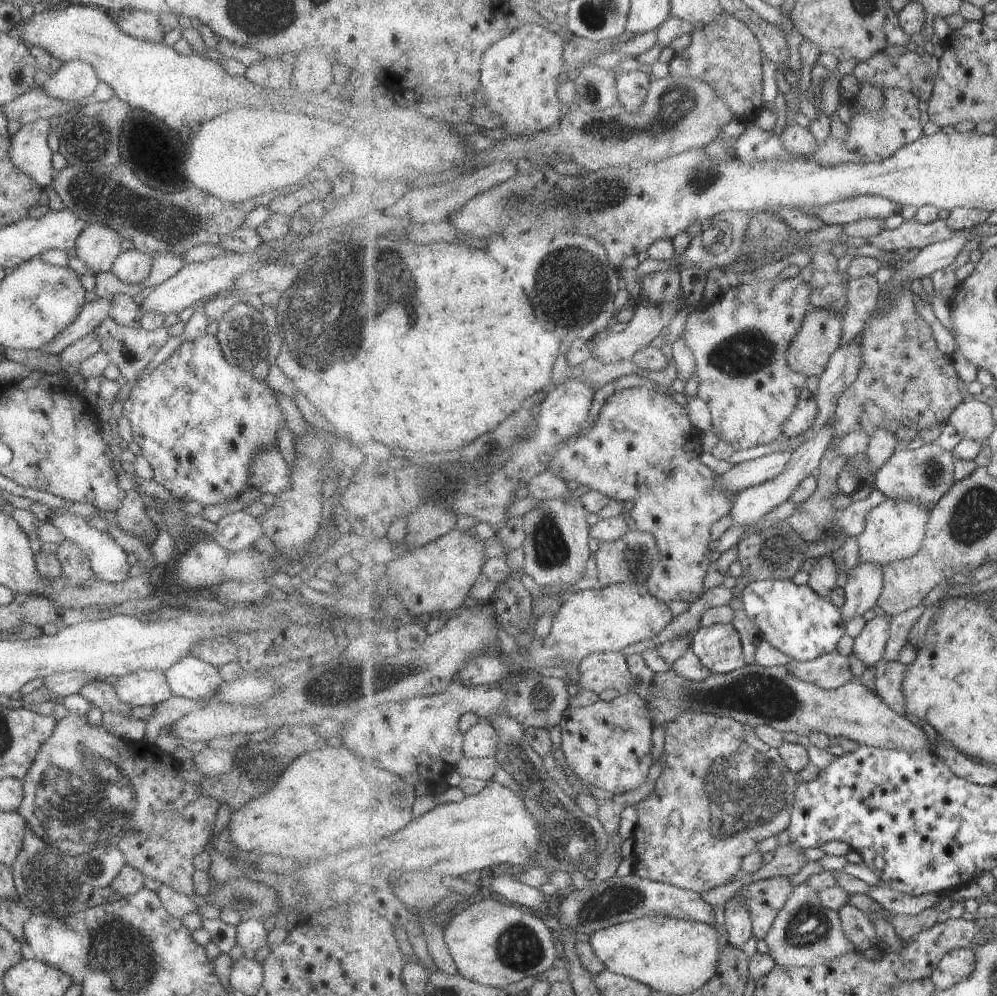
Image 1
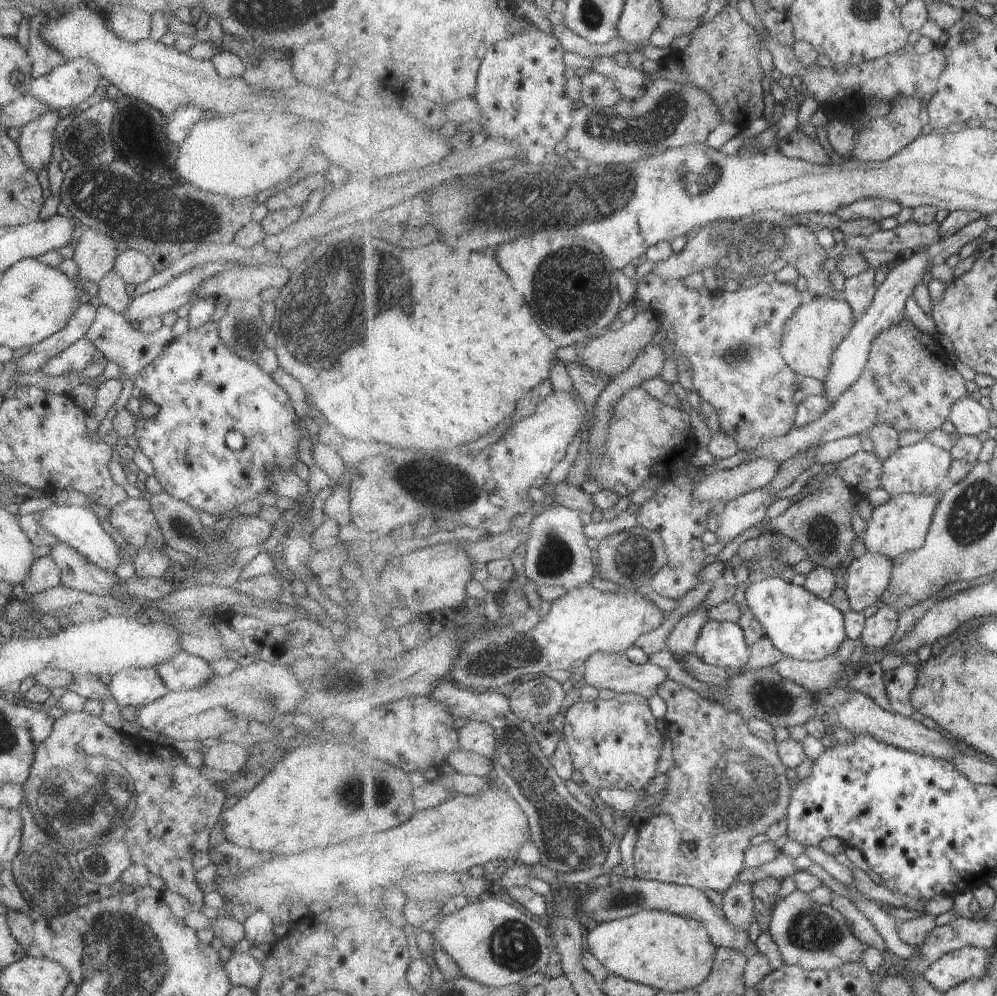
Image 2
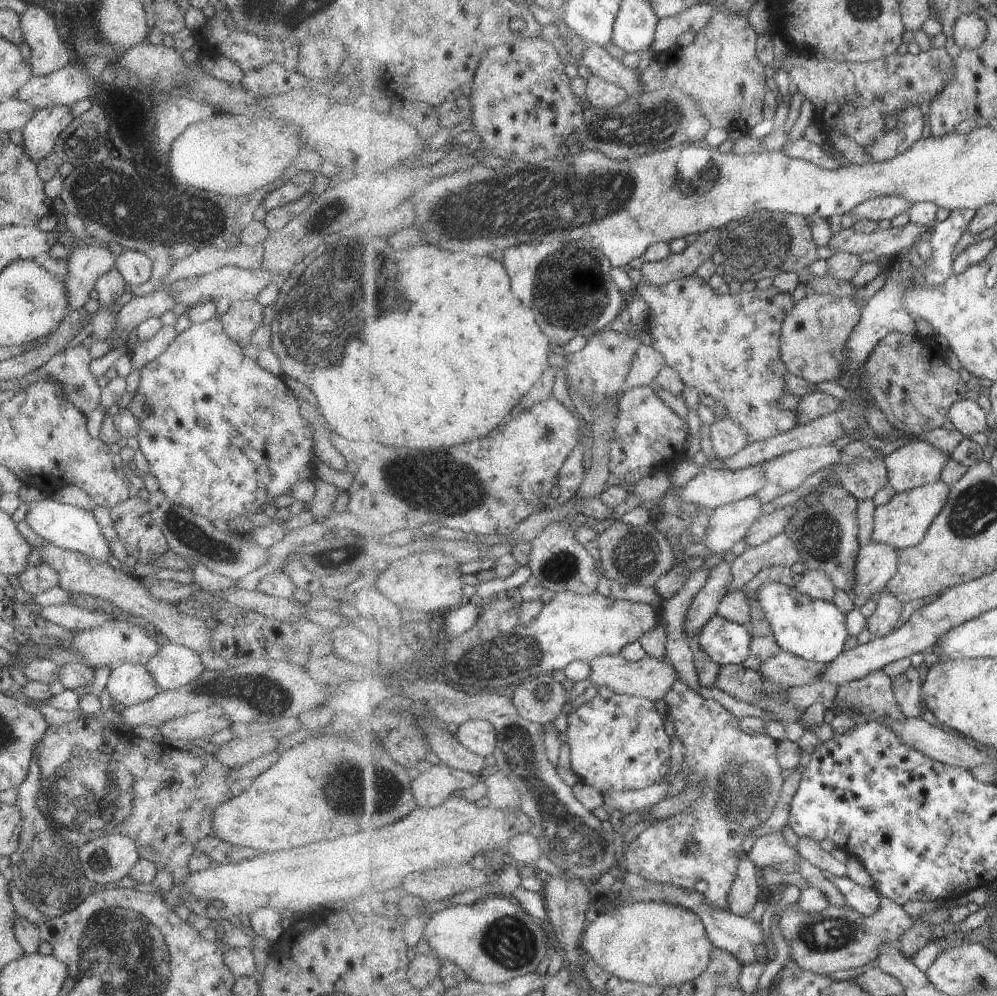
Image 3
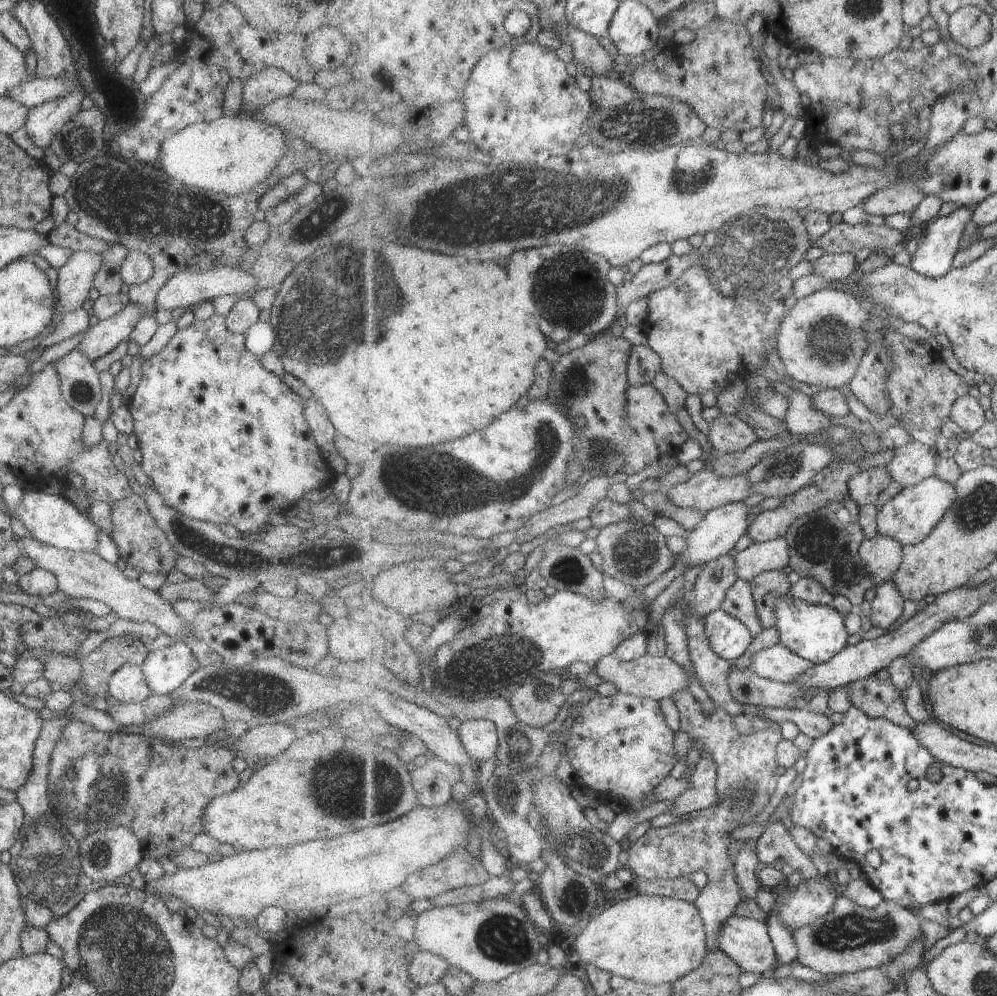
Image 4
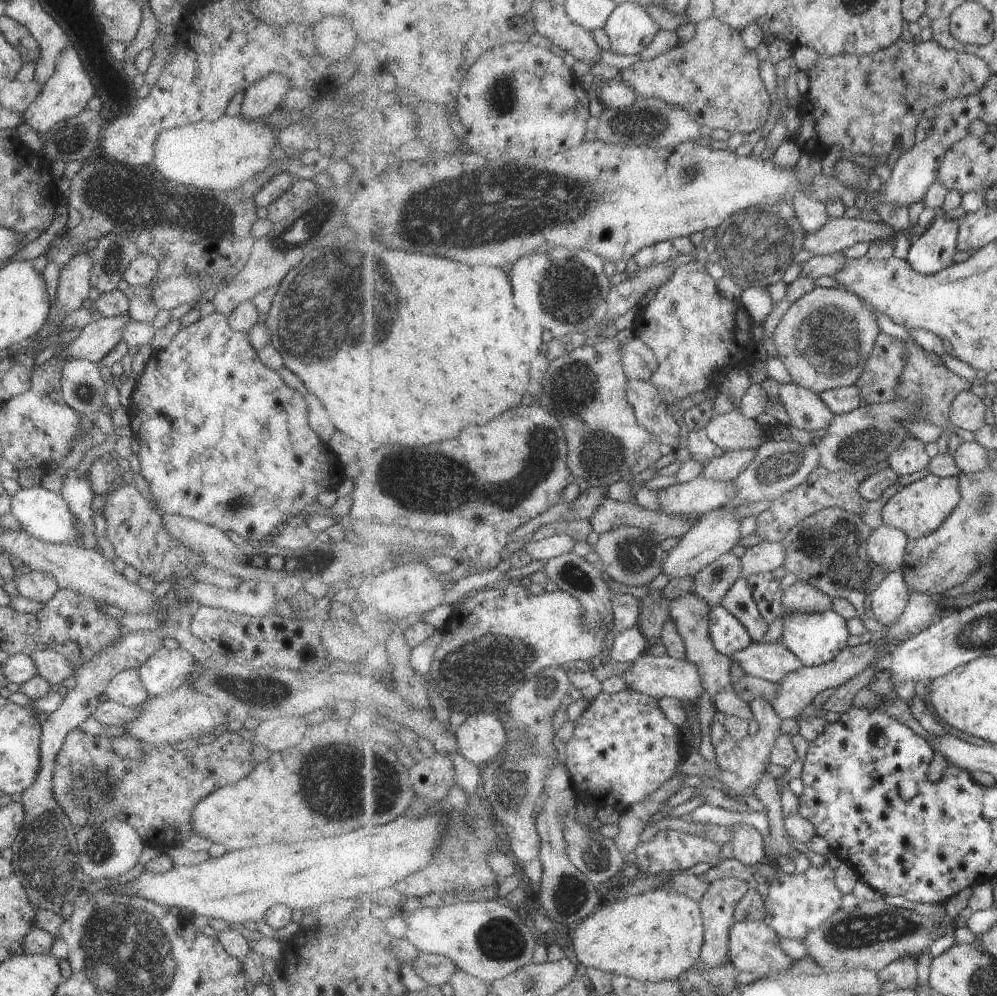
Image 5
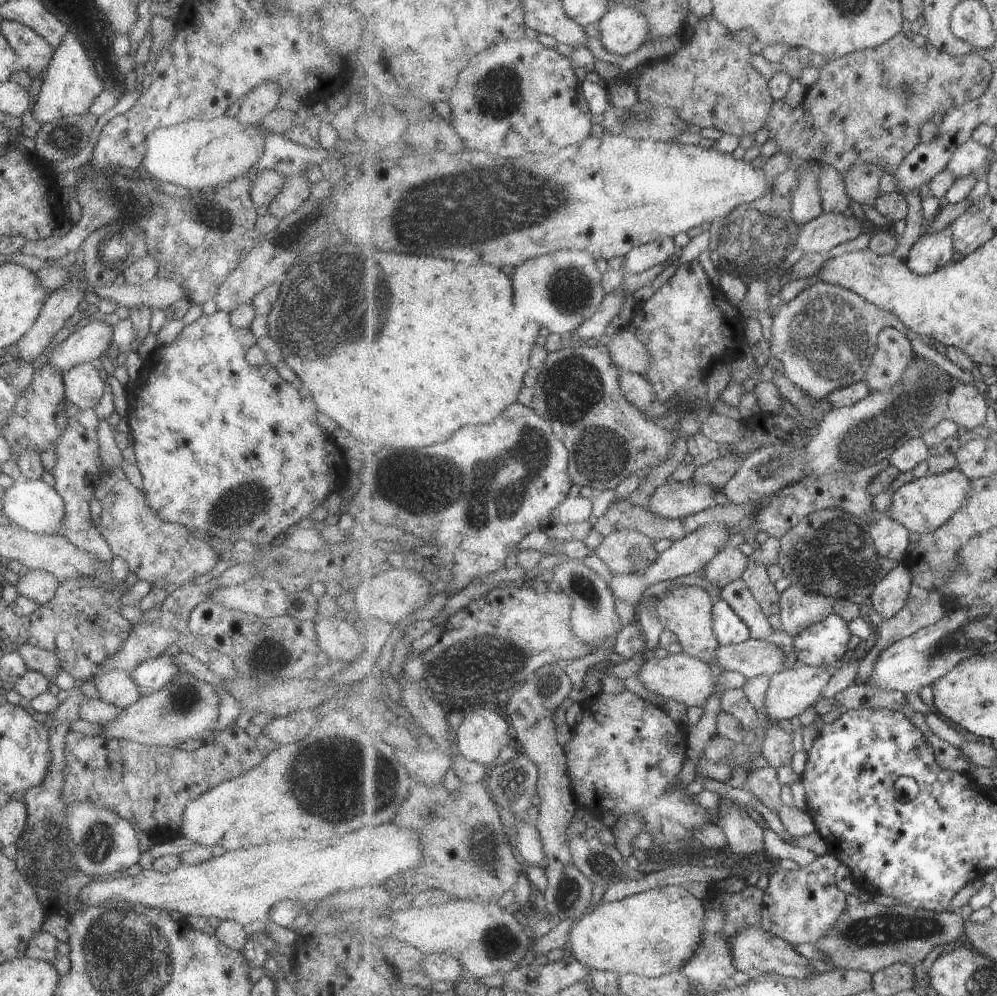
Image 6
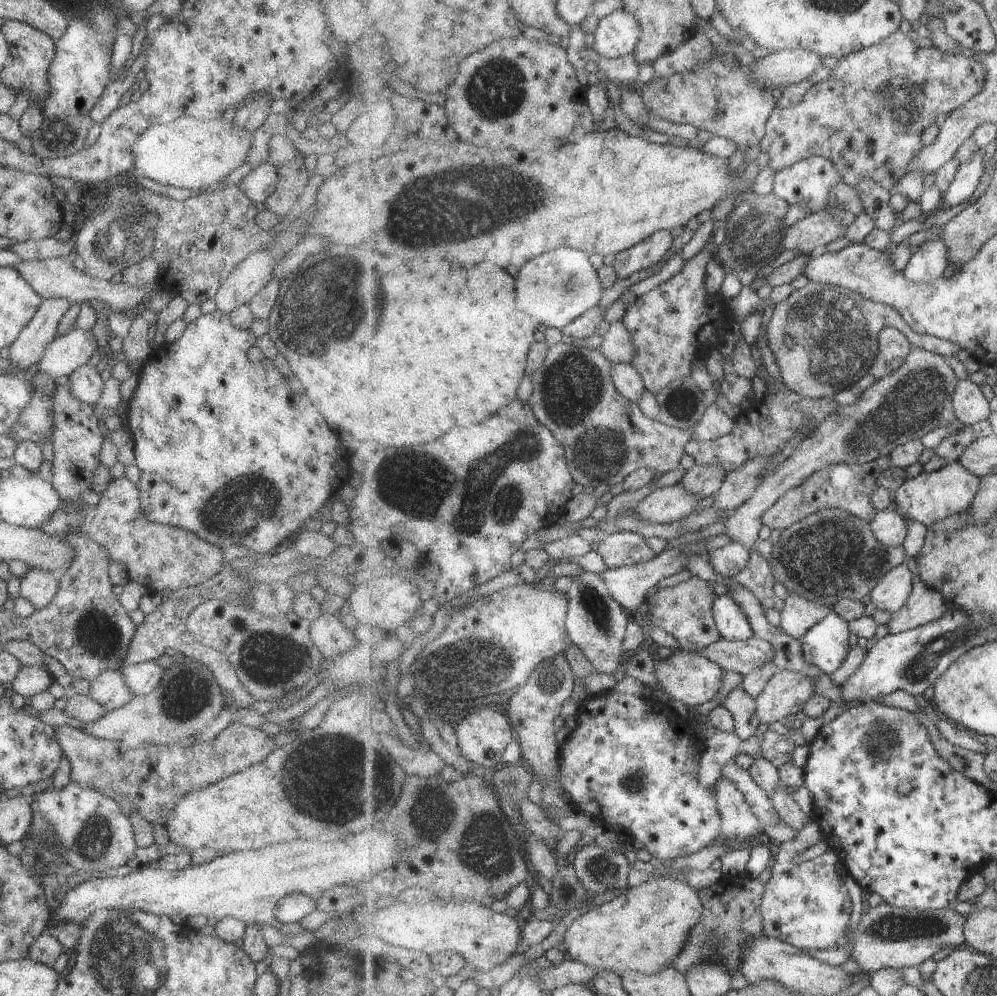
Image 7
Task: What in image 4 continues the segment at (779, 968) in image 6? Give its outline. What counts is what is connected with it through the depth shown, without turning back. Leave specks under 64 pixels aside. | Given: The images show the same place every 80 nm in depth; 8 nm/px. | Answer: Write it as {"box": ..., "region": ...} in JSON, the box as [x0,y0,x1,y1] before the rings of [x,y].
{"box":[719,915,777,975],"region":[[[737,915],[727,918],[719,932],[719,946],[742,972],[763,975],[777,968],[777,954],[767,924]]]}

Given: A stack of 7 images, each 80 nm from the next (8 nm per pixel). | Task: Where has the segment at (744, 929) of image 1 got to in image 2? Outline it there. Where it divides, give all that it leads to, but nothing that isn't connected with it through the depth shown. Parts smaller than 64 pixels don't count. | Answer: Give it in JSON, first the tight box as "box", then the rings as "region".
{"box":[723,882,755,928],"region":[[[736,882],[723,894],[723,912],[737,928],[749,928],[755,916],[755,896],[751,882]]]}

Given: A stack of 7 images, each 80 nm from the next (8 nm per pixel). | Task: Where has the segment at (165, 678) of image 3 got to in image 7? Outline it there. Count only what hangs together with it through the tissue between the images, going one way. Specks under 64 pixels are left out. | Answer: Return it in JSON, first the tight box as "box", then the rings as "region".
{"box":[121,661,163,695],"region":[[[144,661],[123,667],[121,670],[125,686],[129,688],[132,695],[148,694],[161,681],[163,669],[155,662]]]}

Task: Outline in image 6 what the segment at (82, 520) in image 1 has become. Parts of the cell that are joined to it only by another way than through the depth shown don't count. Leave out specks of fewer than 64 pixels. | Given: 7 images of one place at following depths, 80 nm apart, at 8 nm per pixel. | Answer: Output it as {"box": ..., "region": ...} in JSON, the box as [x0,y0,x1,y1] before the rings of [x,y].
{"box":[1,479,63,535],"region":[[[16,479],[11,486],[3,488],[1,497],[3,519],[17,527],[34,534],[59,535],[63,520],[63,502],[60,495],[51,486],[39,480]]]}

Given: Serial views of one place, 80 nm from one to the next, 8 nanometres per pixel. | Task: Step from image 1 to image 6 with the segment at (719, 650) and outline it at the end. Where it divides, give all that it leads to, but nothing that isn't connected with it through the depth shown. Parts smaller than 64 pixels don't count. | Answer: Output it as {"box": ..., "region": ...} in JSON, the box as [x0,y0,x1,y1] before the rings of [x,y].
{"box":[714,598,752,646],"region":[[[720,598],[714,604],[714,630],[720,646],[744,644],[752,638],[749,626],[743,622],[731,604],[727,604],[727,600]]]}

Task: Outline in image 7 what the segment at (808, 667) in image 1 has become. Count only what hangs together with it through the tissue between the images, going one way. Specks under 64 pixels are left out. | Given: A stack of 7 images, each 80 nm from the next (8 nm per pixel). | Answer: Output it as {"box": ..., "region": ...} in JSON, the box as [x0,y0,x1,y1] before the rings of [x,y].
{"box":[699,636,774,677],"region":[[[755,636],[741,641],[721,638],[719,642],[701,650],[699,654],[719,664],[721,668],[725,668],[725,671],[734,671],[743,677],[774,660],[773,646]]]}

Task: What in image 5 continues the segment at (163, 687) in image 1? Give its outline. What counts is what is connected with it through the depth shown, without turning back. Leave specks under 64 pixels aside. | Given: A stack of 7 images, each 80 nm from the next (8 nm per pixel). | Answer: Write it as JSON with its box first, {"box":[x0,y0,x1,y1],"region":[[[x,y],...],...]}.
{"box":[103,669,148,706],"region":[[[137,669],[121,670],[113,676],[105,686],[103,698],[121,706],[139,705],[148,694],[139,682]]]}

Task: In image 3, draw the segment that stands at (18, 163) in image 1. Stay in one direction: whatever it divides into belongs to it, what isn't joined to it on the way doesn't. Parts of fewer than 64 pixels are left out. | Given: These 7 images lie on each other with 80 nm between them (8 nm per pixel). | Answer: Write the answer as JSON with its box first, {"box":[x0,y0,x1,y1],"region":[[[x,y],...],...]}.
{"box":[23,106,73,163],"region":[[[69,106],[35,108],[31,118],[23,126],[25,154],[38,163],[44,157],[52,156],[53,144],[59,132],[73,120]]]}

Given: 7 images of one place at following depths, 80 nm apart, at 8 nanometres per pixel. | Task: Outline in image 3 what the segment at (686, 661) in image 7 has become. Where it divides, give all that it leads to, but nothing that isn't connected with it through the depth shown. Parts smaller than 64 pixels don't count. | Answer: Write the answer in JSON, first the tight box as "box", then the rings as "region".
{"box":[589,653,680,701],"region":[[[618,653],[599,656],[589,665],[591,670],[589,678],[592,685],[605,686],[613,690],[616,695],[644,697],[651,701],[664,700],[680,679],[679,672],[668,659],[657,659],[651,656],[645,656],[641,661],[629,661]]]}

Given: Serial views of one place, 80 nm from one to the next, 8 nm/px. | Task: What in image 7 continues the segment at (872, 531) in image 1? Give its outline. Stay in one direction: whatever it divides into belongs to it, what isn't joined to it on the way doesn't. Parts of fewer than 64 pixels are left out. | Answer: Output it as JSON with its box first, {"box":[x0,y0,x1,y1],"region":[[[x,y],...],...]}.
{"box":[894,460,981,527],"region":[[[959,460],[943,466],[937,472],[921,472],[911,479],[907,479],[894,492],[894,502],[898,510],[907,520],[917,522],[929,527],[939,520],[960,514],[974,504],[981,488],[981,478],[971,474]]]}

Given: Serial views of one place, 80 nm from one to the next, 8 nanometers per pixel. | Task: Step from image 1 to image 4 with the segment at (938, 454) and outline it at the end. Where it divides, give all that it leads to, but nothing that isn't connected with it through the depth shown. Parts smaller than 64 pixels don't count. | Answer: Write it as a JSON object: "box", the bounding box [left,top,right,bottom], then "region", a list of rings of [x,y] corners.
{"box":[887,440,937,489],"region":[[[910,440],[894,450],[892,462],[887,468],[893,479],[905,489],[935,474],[937,454],[933,454],[929,446]]]}

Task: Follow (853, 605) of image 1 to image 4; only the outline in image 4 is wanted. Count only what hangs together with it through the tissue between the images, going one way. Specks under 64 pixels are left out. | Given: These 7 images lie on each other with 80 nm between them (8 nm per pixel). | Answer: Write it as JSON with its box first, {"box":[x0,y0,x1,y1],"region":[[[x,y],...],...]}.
{"box":[860,534,905,588],"region":[[[879,534],[873,539],[867,539],[860,548],[860,556],[867,564],[867,572],[873,574],[876,588],[892,581],[899,572],[903,560],[905,546],[891,538]]]}

